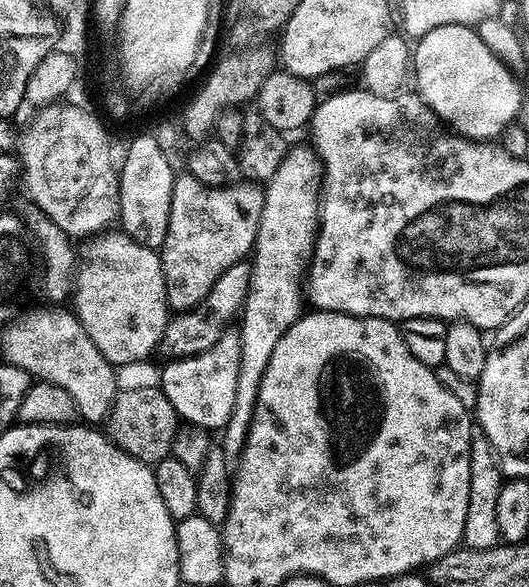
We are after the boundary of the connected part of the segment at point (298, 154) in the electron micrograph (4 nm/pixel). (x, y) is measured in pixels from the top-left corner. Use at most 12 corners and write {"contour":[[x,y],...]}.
{"contour":[[291,146],[264,187],[242,361],[220,431],[241,456],[276,341],[304,314],[324,171]]}

